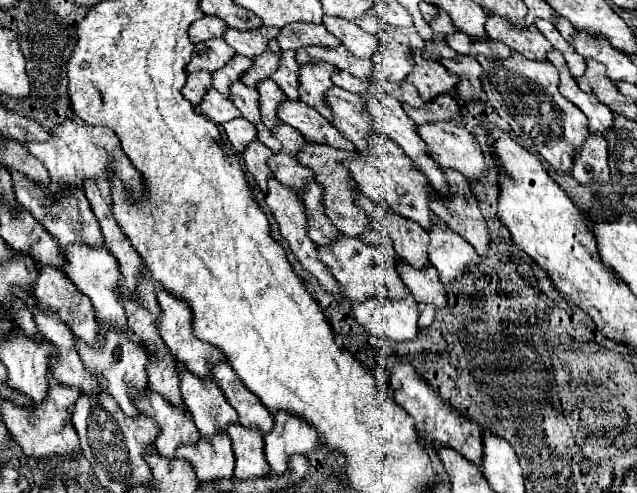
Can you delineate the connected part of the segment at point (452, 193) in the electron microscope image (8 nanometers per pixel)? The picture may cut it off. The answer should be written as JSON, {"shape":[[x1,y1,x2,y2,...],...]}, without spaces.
{"shape":[[443,169,445,177,447,177,447,185,449,185,449,191,447,195,443,195,441,191,437,191,431,181,427,181,427,199,429,199,429,207,431,211,441,217,449,229,453,229,455,233,459,233,469,245,475,247,475,251,479,255,485,255,487,253,487,247,489,247,489,235,487,235,487,225,485,225,485,219,477,207,477,199,471,195,469,191,469,181,467,177,463,177,461,173,455,173,451,169]]}

